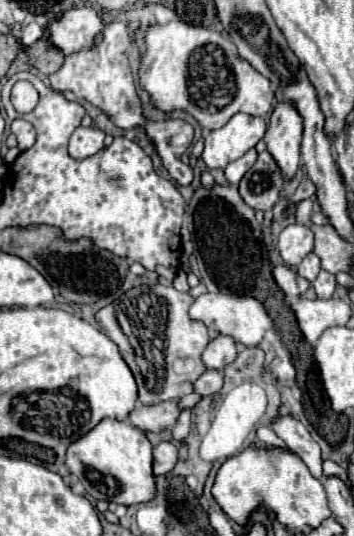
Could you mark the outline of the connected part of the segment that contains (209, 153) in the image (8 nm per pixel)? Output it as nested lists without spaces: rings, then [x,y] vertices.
[[[238,114],[232,116],[224,128],[212,130],[204,136],[202,160],[208,168],[226,168],[226,164],[244,156],[254,148],[266,132],[262,118]]]

